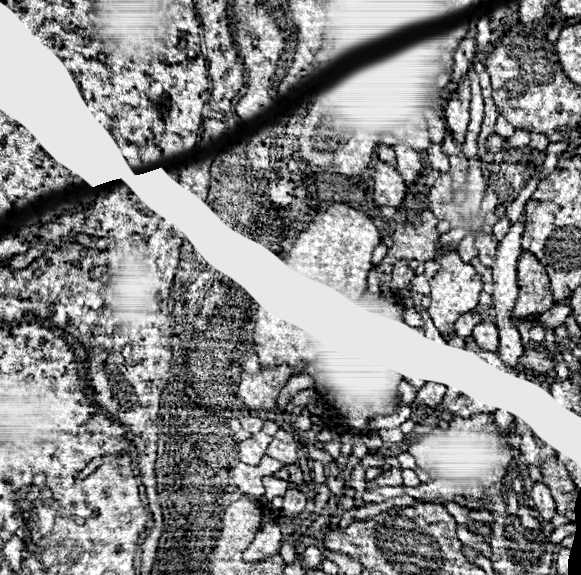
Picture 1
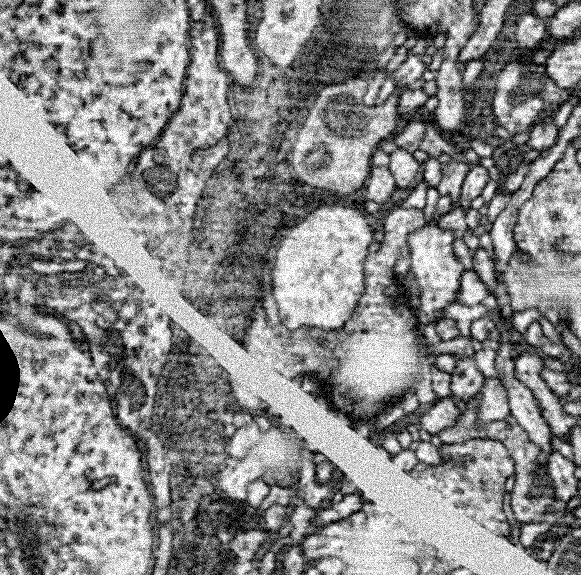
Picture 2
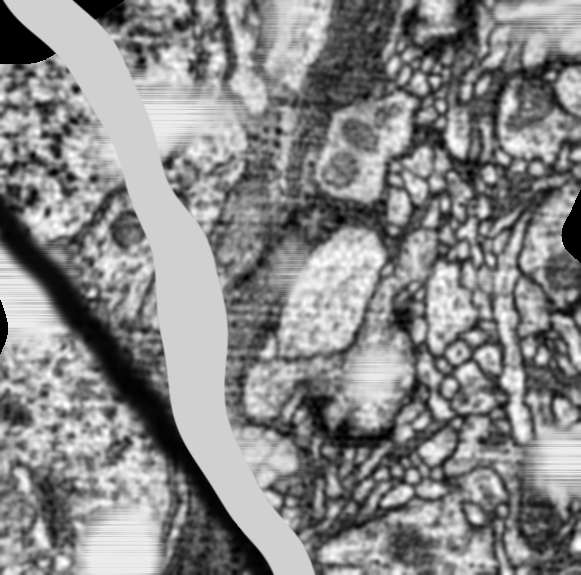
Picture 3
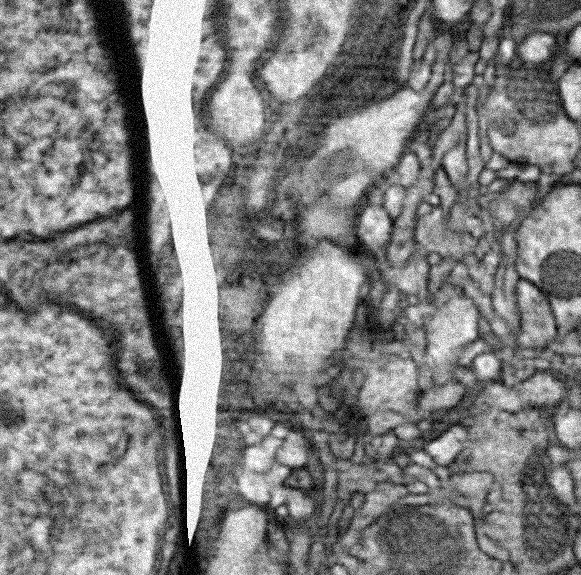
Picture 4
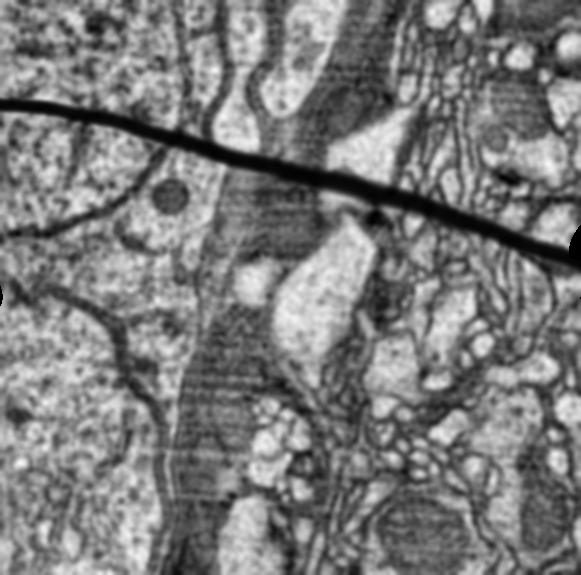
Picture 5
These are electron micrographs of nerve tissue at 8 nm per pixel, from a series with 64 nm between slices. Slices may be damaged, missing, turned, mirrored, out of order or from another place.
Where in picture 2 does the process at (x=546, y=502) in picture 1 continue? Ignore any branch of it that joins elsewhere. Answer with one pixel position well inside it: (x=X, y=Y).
(x=562, y=471)

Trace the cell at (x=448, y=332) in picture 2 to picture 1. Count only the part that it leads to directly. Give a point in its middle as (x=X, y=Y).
(x=464, y=326)

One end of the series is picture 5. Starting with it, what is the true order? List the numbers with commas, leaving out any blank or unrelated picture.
5, 4, 1, 3, 2

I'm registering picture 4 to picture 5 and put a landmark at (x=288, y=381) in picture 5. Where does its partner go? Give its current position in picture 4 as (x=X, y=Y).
(x=278, y=401)

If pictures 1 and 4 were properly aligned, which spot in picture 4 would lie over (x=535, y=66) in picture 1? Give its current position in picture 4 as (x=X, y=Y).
(x=535, y=107)

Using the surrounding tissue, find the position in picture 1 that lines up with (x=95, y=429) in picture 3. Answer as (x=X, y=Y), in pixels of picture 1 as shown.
(x=63, y=450)

